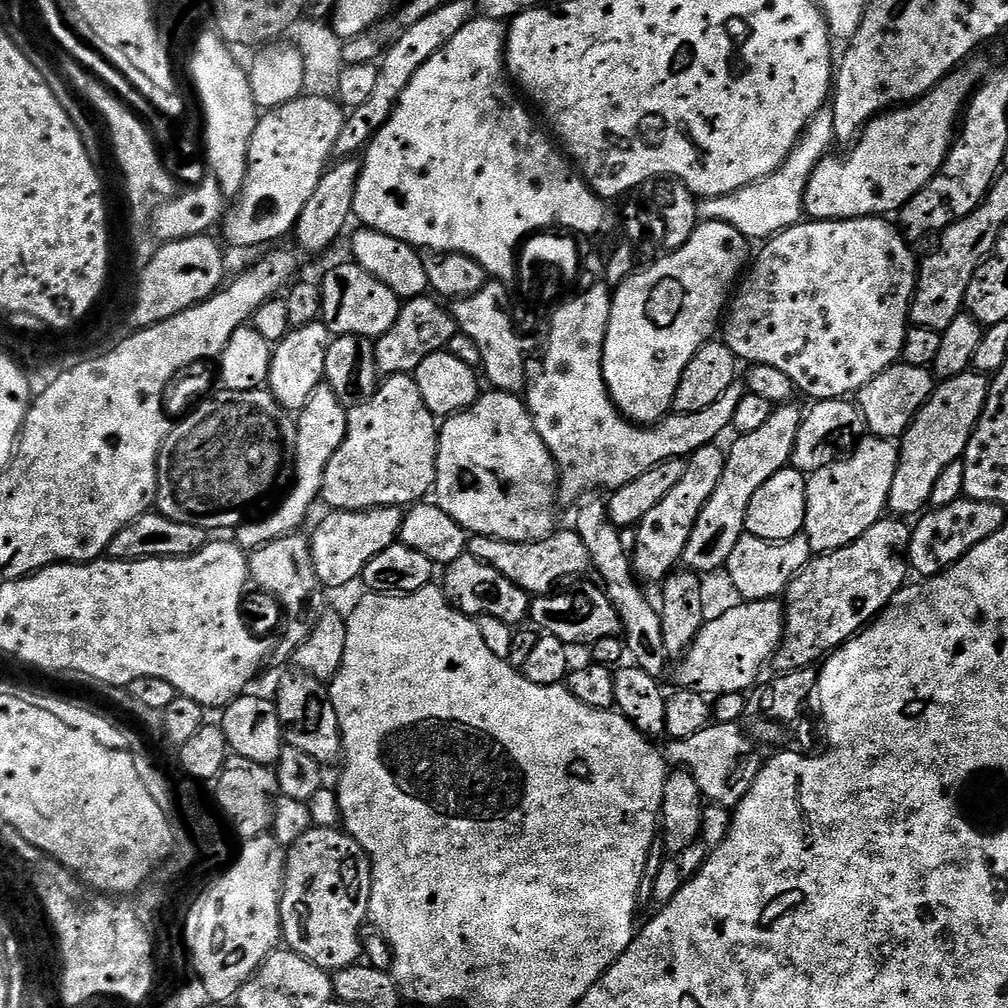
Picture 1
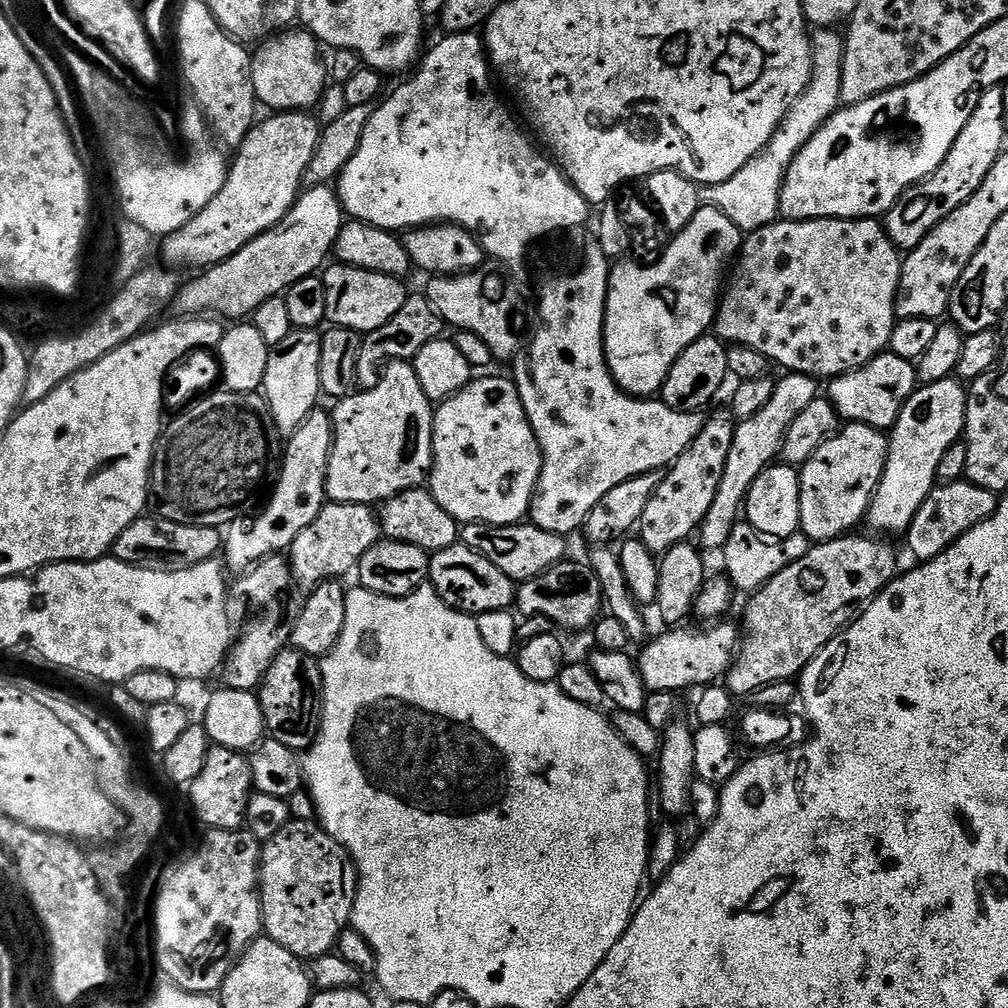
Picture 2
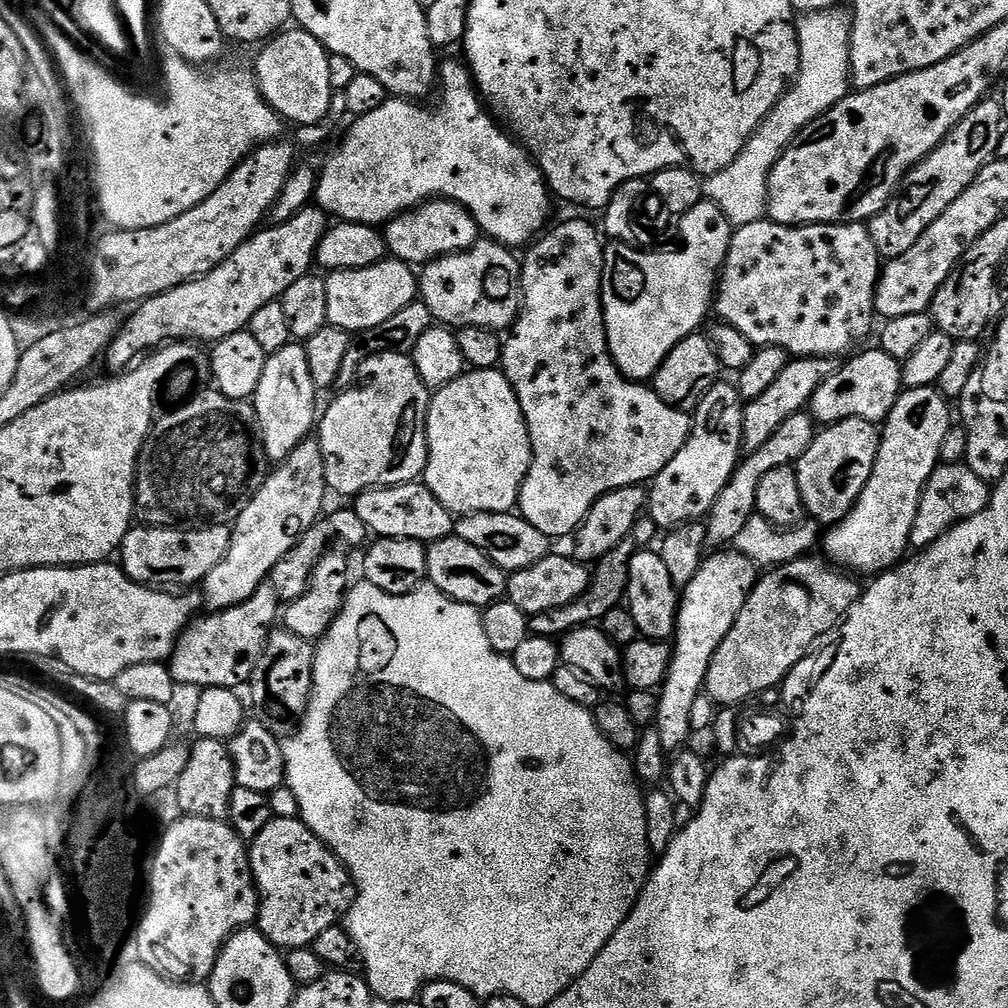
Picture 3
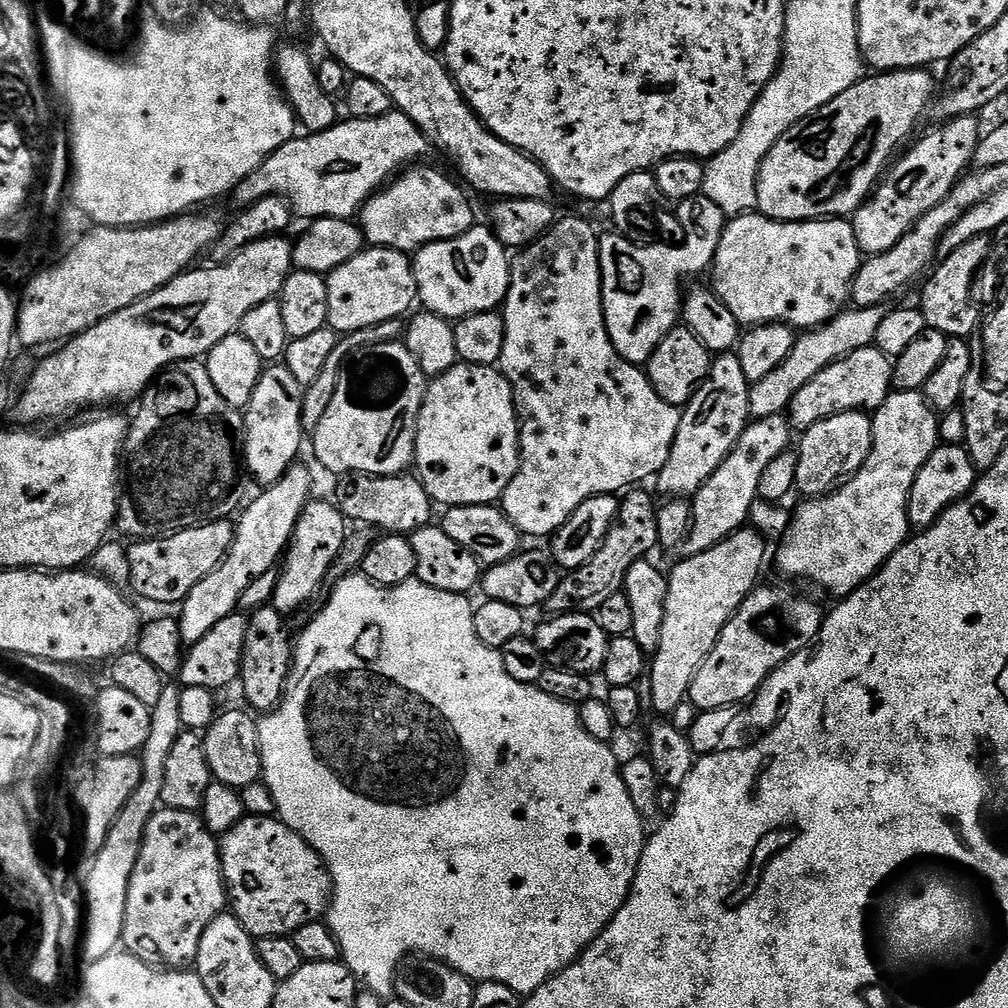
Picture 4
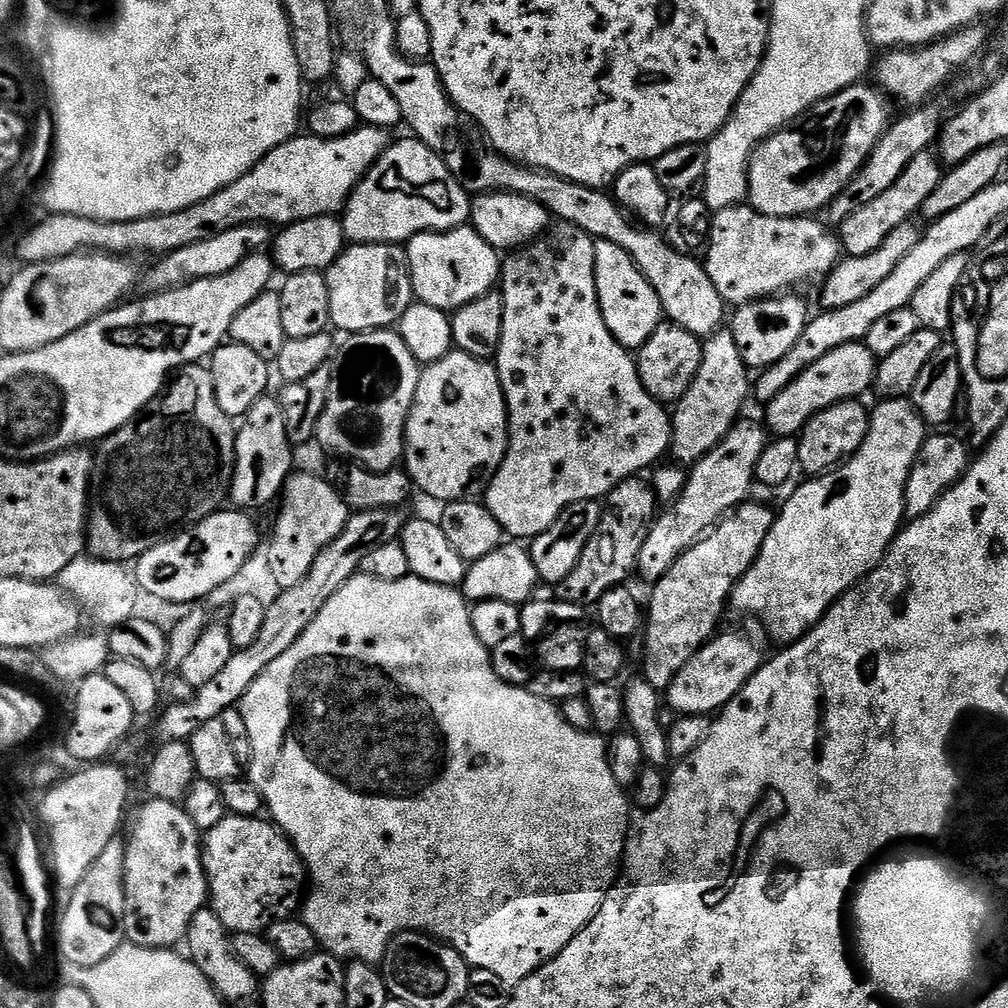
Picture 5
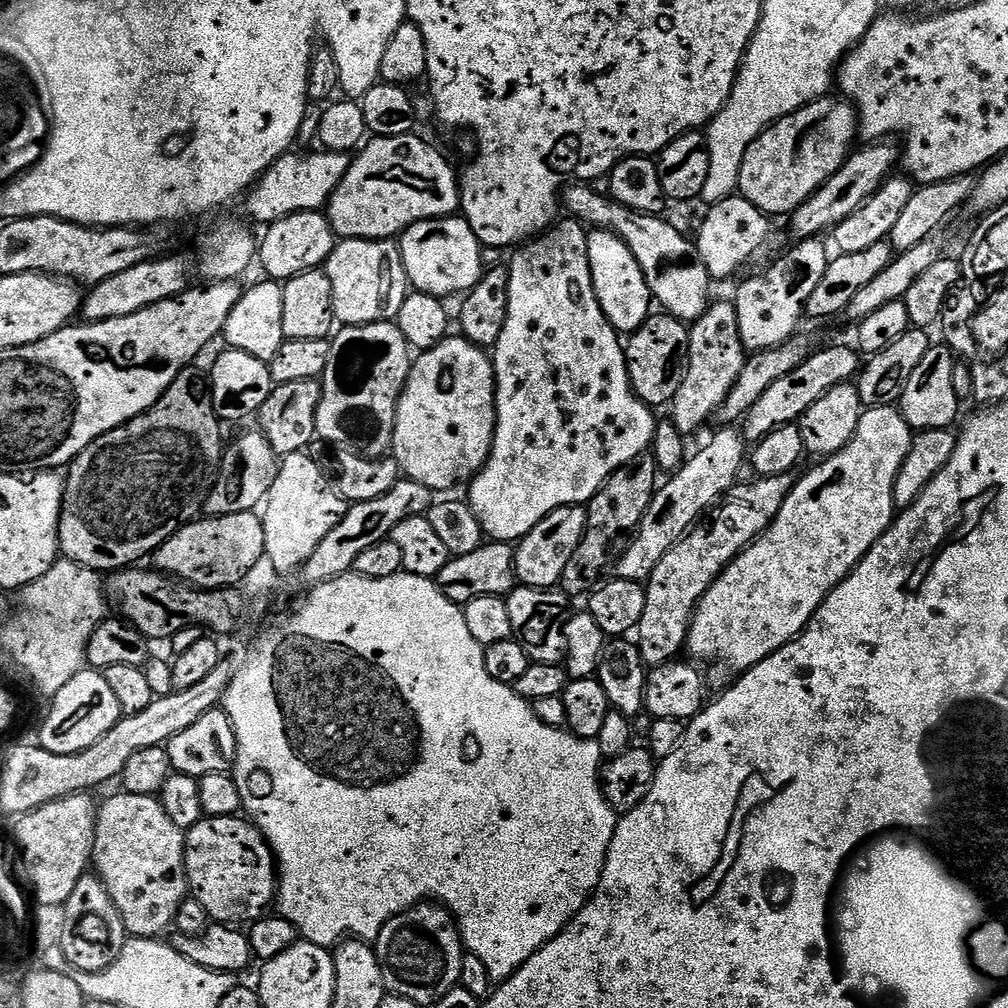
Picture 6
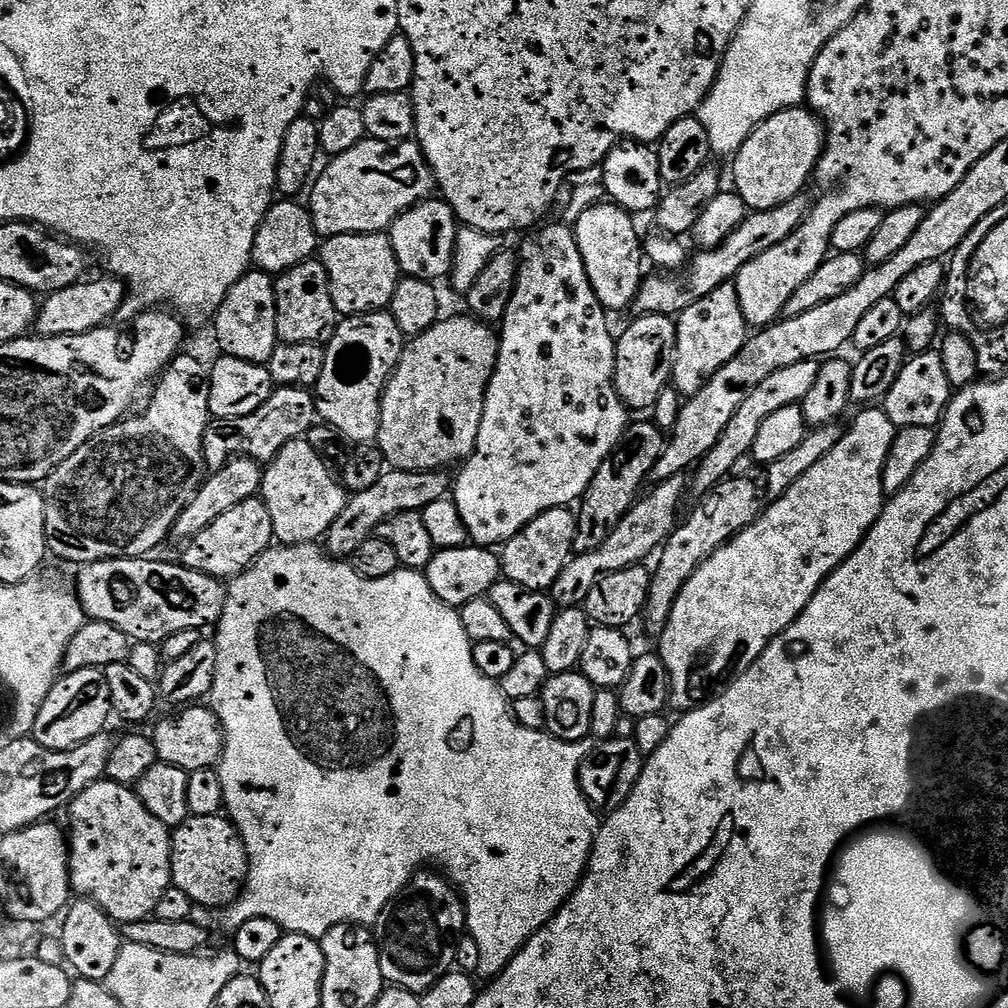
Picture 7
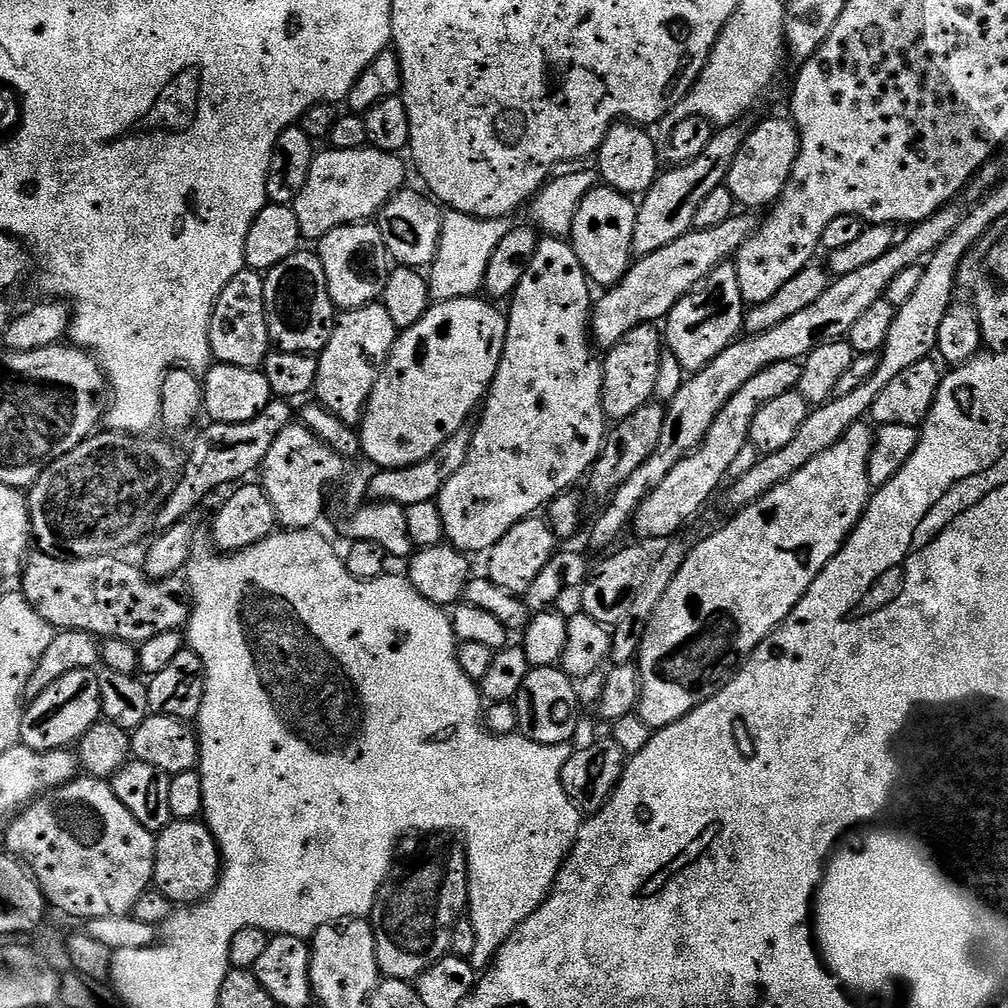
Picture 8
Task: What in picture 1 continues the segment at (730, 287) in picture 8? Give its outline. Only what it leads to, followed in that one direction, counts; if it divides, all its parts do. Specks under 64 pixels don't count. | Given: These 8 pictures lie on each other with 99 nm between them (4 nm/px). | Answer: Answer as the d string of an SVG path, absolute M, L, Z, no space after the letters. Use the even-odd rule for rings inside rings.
M709 446L699 448L693 456L687 457L686 474L682 474L674 490L670 490L670 494L666 494L666 498L642 518L636 528L637 545L630 553L630 559L632 571L645 585L659 585L683 561L686 542L690 542L690 534L694 534L698 514L702 514L702 506L710 502L710 494L714 494L718 478L722 478L725 455L723 447Z

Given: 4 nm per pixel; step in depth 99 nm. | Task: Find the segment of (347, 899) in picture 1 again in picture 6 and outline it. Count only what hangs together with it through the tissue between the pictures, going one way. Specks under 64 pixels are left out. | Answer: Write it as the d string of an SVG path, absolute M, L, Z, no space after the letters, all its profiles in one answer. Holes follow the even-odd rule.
M239 815L234 816L210 816L197 822L194 827L187 829L184 837L184 865L186 866L186 874L188 875L188 886L191 895L206 910L209 921L217 924L227 924L229 926L248 926L253 921L263 917L269 911L267 909L273 907L274 901L278 896L278 861L273 853L272 847L268 844L267 838L260 833L260 829L256 827L251 819L243 818L240 820Z

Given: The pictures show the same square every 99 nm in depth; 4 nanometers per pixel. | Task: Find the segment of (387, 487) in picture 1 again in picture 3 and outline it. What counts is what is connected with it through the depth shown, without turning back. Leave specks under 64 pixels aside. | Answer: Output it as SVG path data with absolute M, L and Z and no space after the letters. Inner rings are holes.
M386 351L365 357L358 364L364 384L346 389L325 412L323 409L318 420L328 488L349 498L371 488L419 481L428 464L430 389L422 382L411 355Z

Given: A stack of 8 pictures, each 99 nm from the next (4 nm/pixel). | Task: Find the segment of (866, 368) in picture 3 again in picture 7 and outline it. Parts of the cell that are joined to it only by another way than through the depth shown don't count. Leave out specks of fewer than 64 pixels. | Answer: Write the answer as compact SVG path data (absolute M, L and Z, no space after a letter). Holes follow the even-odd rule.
M820 360L794 362L794 366L785 366L783 370L770 374L770 378L764 379L759 386L754 386L754 390L746 398L746 402L742 402L742 406L738 406L738 410L734 413L734 418L730 418L730 426L726 426L726 430L722 430L722 438L718 438L716 445L705 454L699 464L695 465L696 488L700 494L706 494L722 481L727 480L734 470L734 462L738 462L738 458L751 453L758 429L762 427L762 422L766 422L766 418L770 418L770 414L782 410L782 406L799 404L806 398L806 394L818 379L820 366Z

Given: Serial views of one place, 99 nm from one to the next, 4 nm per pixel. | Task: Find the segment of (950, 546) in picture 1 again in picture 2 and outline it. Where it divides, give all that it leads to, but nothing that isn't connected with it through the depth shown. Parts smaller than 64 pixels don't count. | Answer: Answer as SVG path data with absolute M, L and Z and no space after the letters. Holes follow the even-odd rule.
M966 478L949 484L937 483L936 487L930 490L926 502L918 506L918 514L914 514L914 522L910 522L906 533L909 550L920 562L938 558L938 554L954 546L954 542L962 538L962 534L974 530L974 526L992 517L996 512L997 503L997 493L982 490L982 486L974 486Z

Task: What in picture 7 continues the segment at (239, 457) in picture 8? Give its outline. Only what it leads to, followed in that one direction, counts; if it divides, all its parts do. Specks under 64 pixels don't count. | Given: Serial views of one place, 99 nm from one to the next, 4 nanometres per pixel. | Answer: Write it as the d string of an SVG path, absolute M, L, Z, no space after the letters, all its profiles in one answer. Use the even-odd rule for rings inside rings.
M277 387L254 410L254 414L246 414L242 418L213 419L204 435L204 459L212 472L222 470L224 464L240 458L255 460L261 466L267 466L272 459L286 446L286 442L307 437L308 431L318 423L316 397L307 388Z

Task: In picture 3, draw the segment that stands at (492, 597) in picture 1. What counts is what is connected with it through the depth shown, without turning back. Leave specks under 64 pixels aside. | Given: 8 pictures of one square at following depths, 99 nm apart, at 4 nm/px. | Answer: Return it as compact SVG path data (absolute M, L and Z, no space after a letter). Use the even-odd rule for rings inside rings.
M453 534L435 540L433 544L427 545L427 550L427 583L442 594L481 610L495 604L497 600L505 599L509 573L503 572L498 565L490 562L490 558L486 558L486 554L478 550L478 546L470 546L470 542L462 542L462 538Z

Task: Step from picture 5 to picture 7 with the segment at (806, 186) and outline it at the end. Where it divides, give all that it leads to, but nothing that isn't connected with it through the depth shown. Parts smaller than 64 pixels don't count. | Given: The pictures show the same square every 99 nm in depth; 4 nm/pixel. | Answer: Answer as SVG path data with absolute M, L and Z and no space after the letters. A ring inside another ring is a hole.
M804 106L782 110L760 123L731 157L731 187L742 198L745 209L753 212L782 206L782 202L801 195L808 180L810 184L825 143L826 128L815 112Z

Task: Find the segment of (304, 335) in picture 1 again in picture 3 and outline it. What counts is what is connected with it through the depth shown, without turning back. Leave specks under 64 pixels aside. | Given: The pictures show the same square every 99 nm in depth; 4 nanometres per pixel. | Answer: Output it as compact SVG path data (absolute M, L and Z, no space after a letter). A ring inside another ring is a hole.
M293 342L282 346L282 350L271 353L262 370L262 382L258 382L258 390L254 397L256 409L255 423L260 424L258 440L264 443L263 455L269 461L283 462L303 440L309 439L308 432L317 427L318 408L316 412L316 396L318 390L314 386L314 378L310 376L310 362L306 358L304 344Z

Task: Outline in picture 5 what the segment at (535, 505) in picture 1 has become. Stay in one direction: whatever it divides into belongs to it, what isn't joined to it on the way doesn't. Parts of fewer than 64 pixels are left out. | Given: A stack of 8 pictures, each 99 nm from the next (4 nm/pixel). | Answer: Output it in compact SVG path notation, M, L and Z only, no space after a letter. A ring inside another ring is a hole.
M450 351L438 362L427 365L421 371L420 381L418 382L418 390L414 394L414 402L412 409L408 415L406 422L406 430L404 431L404 455L402 457L403 467L412 478L412 483L417 489L420 488L428 496L433 496L439 502L447 502L449 500L462 500L465 498L476 498L484 493L488 488L488 483L494 478L494 474L498 470L498 466L502 466L504 455L508 449L508 407L504 401L504 391L502 390L502 382L500 375L496 373L495 363L479 360L465 352Z

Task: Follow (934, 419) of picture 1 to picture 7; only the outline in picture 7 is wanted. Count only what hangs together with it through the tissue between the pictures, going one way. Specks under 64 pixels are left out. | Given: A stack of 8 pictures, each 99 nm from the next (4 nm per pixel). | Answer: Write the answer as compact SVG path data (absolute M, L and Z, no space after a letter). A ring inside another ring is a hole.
M868 406L860 410L860 413L853 418L852 425L841 435L838 446L834 446L834 450L830 450L830 454L826 454L822 462L817 462L813 468L806 470L806 474L802 474L802 478L798 478L798 482L794 482L794 486L790 486L790 490L786 490L786 494L778 498L778 502L774 502L753 524L743 528L733 540L726 542L710 558L706 558L706 562L702 562L698 570L694 570L686 586L682 586L674 604L674 610L670 612L668 625L658 638L660 640L658 655L666 666L672 683L670 700L673 705L677 704L680 710L691 710L708 703L715 696L721 696L725 688L755 662L762 654L762 650L766 650L768 643L796 621L802 614L802 610L806 610L810 598L814 598L814 594L820 589L820 584L824 579L863 542L864 535L872 529L886 503L886 493L882 486L882 470L886 466L886 454L890 454L890 446L894 442L897 431L894 422L886 418L883 407Z

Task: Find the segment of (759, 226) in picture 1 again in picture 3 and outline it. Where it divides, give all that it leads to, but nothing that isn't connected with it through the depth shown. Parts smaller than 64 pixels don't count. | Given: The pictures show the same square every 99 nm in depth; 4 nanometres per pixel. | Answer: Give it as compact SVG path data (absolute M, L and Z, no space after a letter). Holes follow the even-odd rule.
M843 7L827 8L821 12L806 12L799 17L796 37L800 43L800 69L794 83L770 110L770 114L758 126L758 130L746 142L746 146L718 174L704 180L704 195L726 214L736 228L765 219L768 210L768 179L772 167L778 162L784 149L795 141L796 135L811 120L817 120L826 110L850 92L850 46L852 22Z

